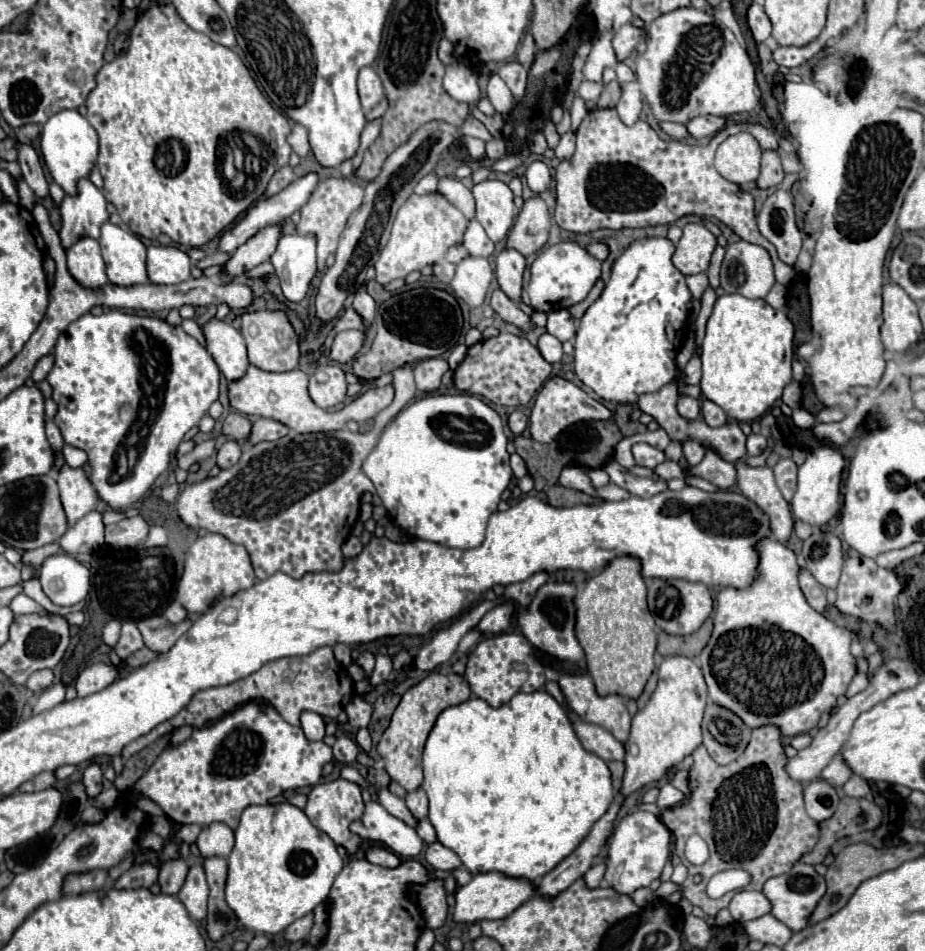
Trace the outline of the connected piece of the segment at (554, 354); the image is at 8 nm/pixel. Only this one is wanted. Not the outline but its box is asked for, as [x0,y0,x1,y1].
[537,333,563,363]

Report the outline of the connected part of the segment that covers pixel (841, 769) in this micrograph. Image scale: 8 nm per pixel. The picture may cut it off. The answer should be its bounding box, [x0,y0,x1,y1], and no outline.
[819,763,851,787]

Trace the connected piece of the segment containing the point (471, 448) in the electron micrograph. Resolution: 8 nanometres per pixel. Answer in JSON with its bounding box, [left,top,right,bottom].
[363,393,513,549]

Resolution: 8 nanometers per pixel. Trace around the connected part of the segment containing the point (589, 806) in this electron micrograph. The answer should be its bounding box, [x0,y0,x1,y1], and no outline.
[421,689,615,883]

